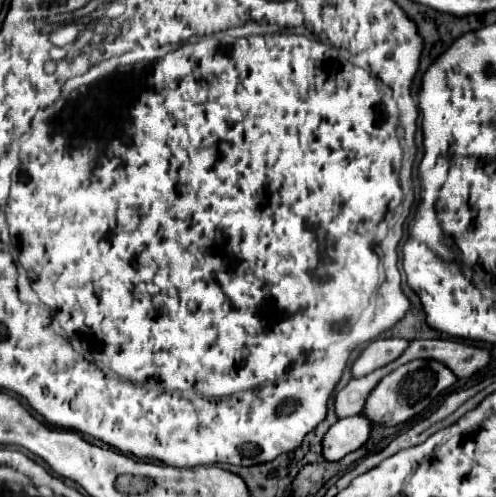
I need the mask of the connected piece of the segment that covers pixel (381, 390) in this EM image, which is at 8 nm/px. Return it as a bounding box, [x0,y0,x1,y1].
[363,360,457,426]

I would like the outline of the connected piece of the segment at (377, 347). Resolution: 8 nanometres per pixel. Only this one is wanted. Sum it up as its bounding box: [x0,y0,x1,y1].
[353,338,407,376]

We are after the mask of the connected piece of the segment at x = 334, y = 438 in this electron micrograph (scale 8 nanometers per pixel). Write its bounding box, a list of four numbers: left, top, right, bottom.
[323,414,373,460]

